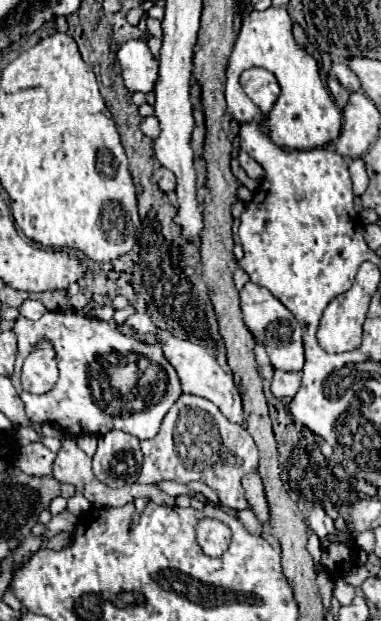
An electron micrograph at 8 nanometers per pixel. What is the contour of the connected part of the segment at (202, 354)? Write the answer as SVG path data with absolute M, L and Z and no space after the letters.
M156 329L154 339L162 343L164 357L176 369L184 393L192 393L192 395L198 395L198 397L212 401L230 421L242 423L242 419L244 419L242 417L242 397L240 397L240 393L232 381L232 373L222 371L222 367L216 363L216 359L202 345L192 343L188 339L180 339L180 337L172 335L168 329Z

